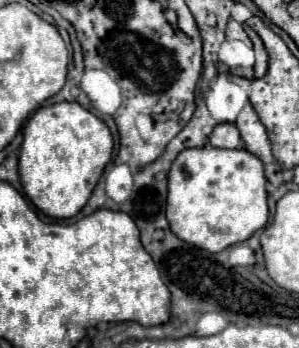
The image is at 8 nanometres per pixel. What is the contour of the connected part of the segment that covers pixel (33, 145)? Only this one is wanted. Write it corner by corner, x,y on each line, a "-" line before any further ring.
77,102
41,106
23,128
19,178
27,198
49,218
73,218
89,200
113,154
113,136
103,120

